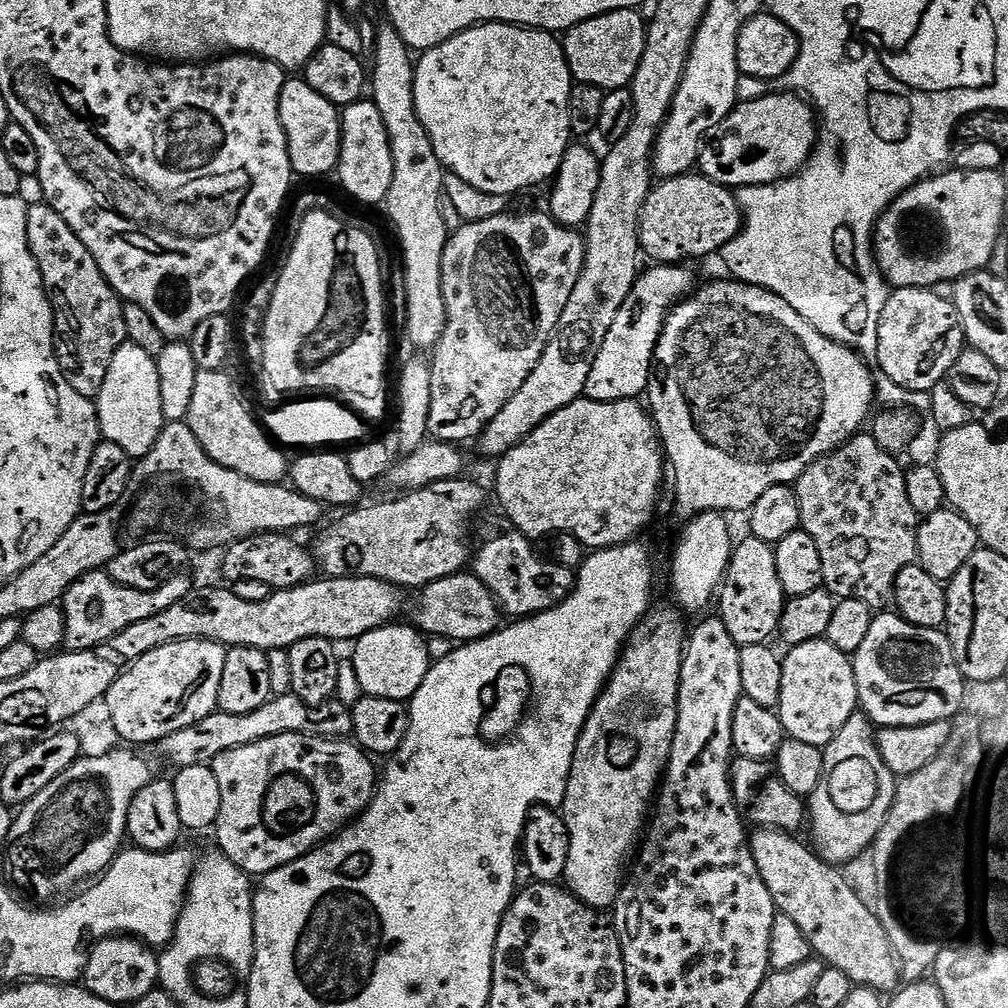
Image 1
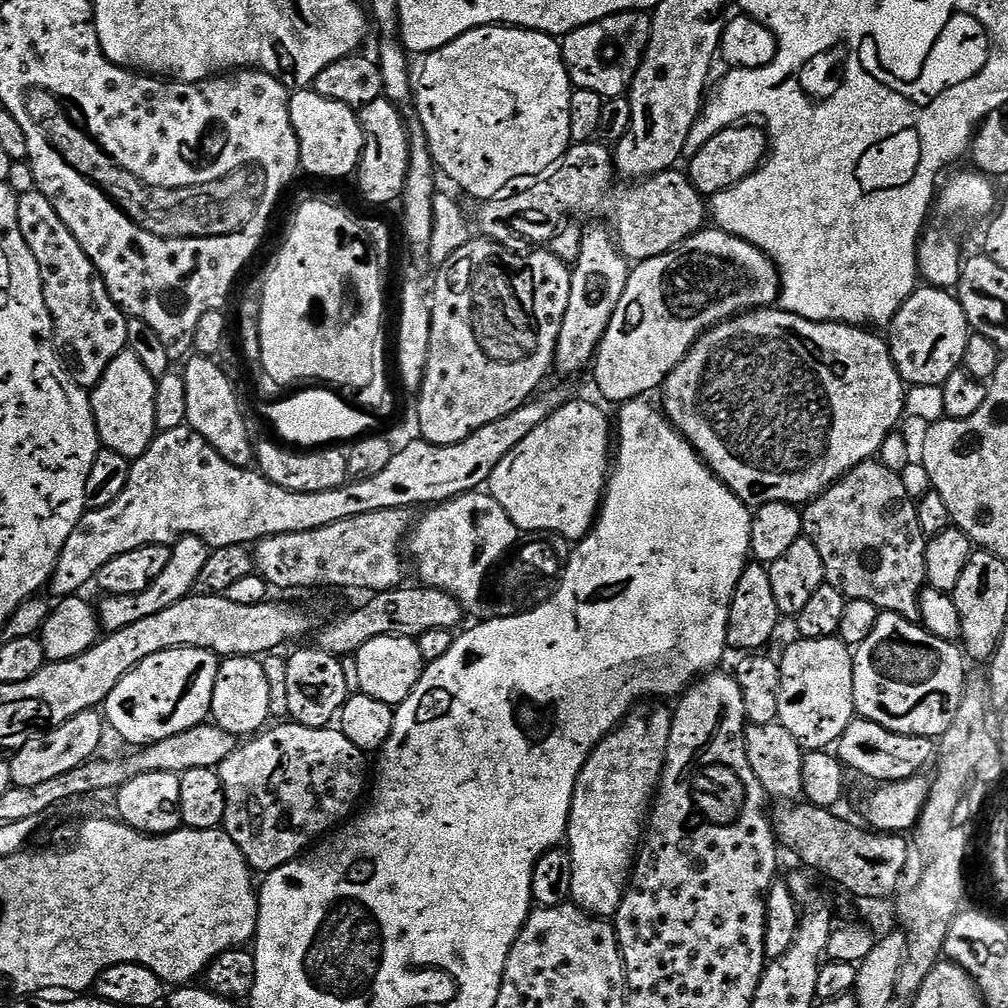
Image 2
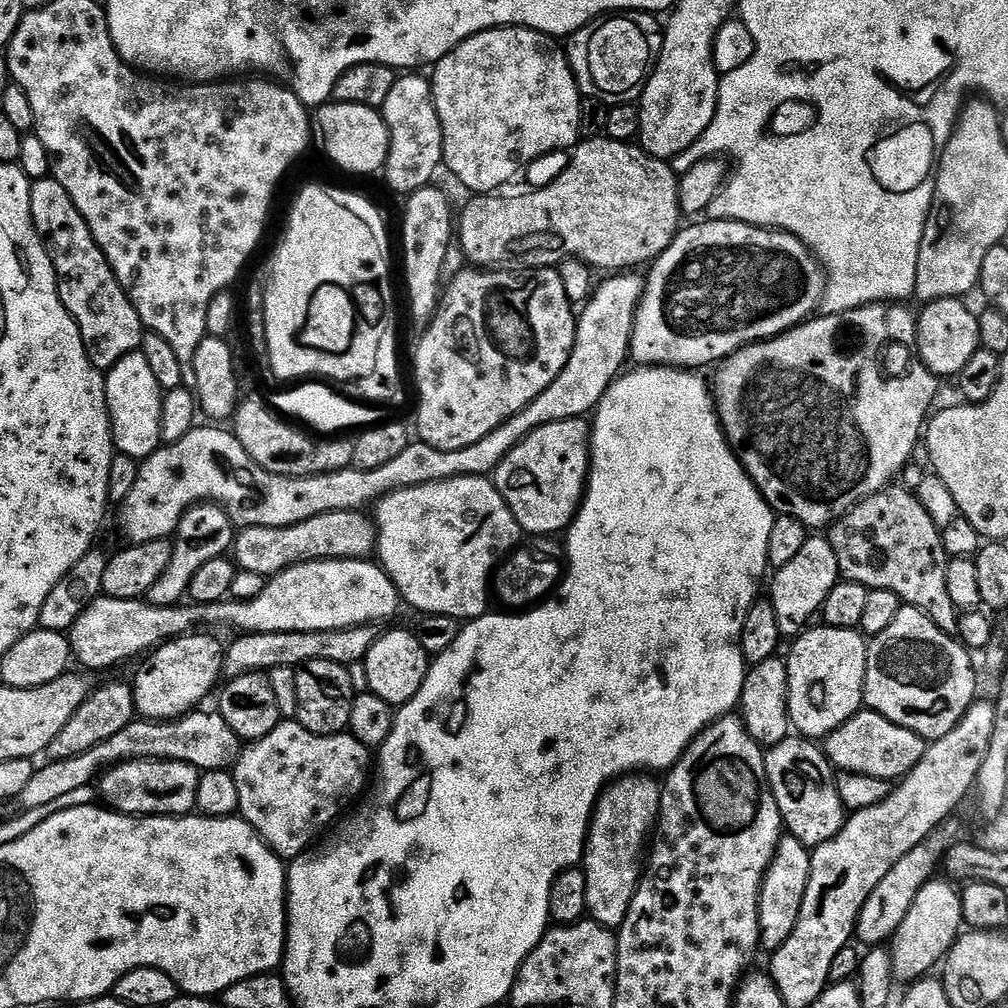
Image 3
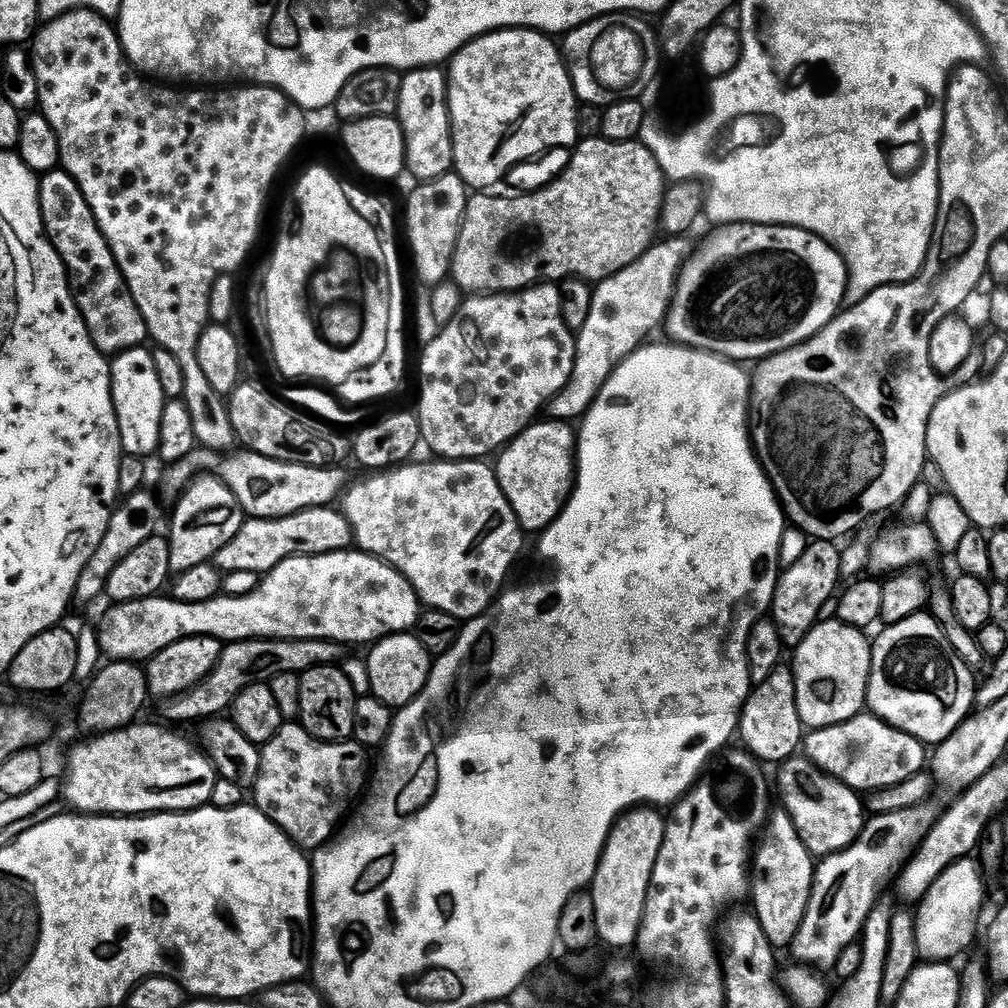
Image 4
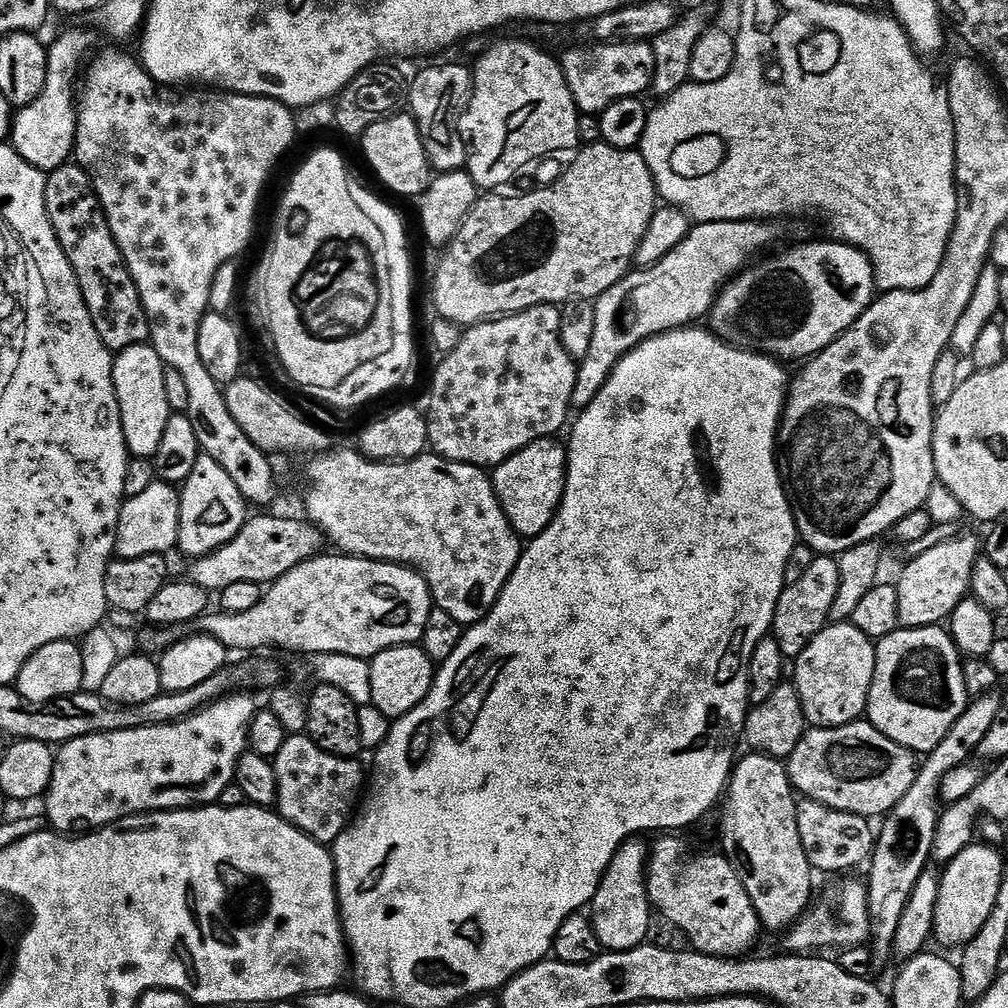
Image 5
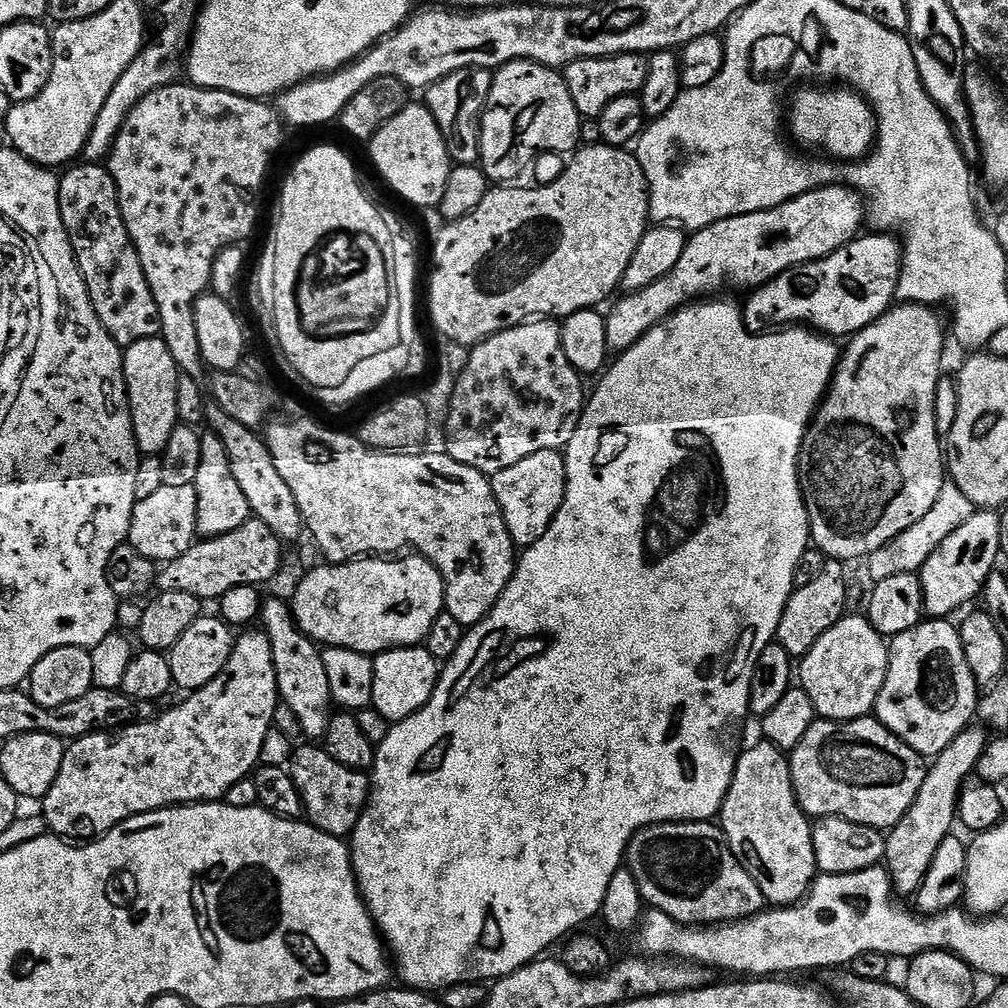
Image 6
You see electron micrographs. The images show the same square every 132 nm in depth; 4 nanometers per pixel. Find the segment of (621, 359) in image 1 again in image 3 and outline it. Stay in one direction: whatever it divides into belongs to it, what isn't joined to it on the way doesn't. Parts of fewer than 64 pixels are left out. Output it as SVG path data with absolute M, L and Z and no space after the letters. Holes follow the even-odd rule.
M705 219L704 224L696 223L700 222L689 223L692 224L689 228L688 225L681 227L670 247L651 261L647 269L649 272L646 272L644 295L636 306L636 320L632 323L630 356L633 361L637 360L637 365L663 366L673 370L704 370L700 368L706 367L707 364L715 365L726 357L733 356L736 351L748 344L755 344L757 340L770 340L773 336L789 332L796 325L803 324L817 311L822 295L822 270L808 247L797 236L779 230L756 228L752 224L743 224L737 220Z

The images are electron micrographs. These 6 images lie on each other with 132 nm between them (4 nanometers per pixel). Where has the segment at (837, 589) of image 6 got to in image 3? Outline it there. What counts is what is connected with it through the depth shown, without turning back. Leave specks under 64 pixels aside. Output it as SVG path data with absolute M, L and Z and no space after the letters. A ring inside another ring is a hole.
M820 534L809 535L806 546L798 550L798 555L792 561L786 562L786 566L775 569L771 576L770 599L774 606L774 614L778 614L781 637L784 638L799 636L815 621L812 620L815 616L817 619L830 590L834 590L834 586L842 579L838 558L834 558L834 546Z

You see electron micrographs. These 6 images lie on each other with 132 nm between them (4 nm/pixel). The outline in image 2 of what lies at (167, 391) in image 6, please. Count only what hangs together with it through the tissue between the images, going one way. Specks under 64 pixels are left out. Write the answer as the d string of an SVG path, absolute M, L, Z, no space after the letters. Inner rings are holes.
M125 350L110 362L106 374L90 392L100 442L107 451L122 454L130 462L146 454L158 435L156 382L157 377L146 370L135 350Z

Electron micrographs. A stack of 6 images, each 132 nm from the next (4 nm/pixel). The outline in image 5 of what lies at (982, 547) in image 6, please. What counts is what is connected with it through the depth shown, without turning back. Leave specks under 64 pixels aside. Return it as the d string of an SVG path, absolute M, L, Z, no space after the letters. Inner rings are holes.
M961 534L944 545L936 546L934 550L926 550L914 562L903 565L895 581L899 627L934 628L943 625L951 617L958 602L962 602L969 595L972 564L981 552L982 544L979 539Z

